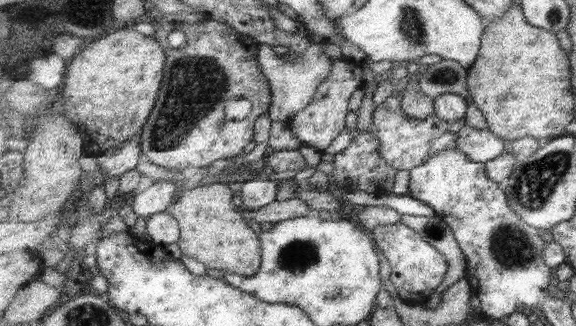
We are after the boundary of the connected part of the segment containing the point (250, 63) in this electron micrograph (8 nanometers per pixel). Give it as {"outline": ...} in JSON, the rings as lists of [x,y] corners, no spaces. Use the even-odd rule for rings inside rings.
{"outline":[[[209,16],[198,23],[167,22],[166,20],[154,20],[155,36],[159,43],[166,49],[170,60],[166,62],[166,80],[161,86],[157,100],[157,106],[146,122],[142,132],[142,152],[151,163],[167,169],[181,170],[194,166],[210,166],[212,162],[220,158],[229,159],[232,156],[242,154],[242,150],[255,140],[255,122],[271,109],[272,97],[271,85],[265,74],[262,74],[258,64],[257,40],[244,33],[238,34],[232,25]],[[174,30],[182,31],[187,36],[187,45],[182,48],[173,48],[168,36]],[[236,98],[246,98],[252,102],[254,112],[246,116],[244,124],[228,124],[226,104]]]}

